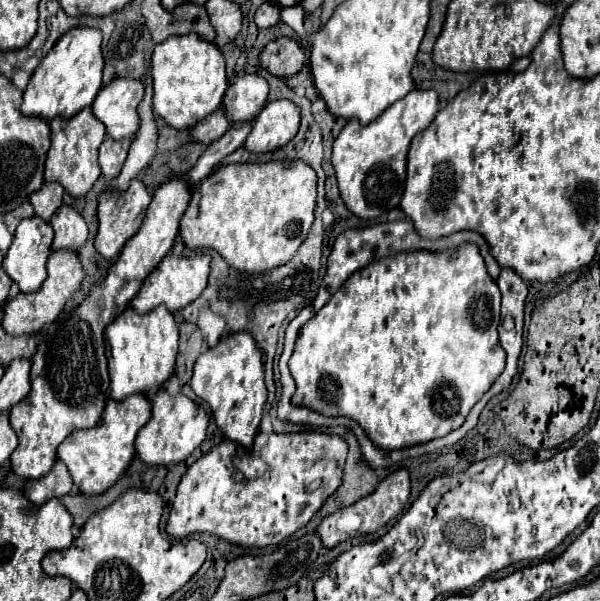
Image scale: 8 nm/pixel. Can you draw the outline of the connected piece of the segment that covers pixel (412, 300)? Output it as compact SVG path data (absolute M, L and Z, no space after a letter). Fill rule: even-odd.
M459 246L455 250L447 250L441 254L435 252L403 252L379 262L367 264L363 270L357 270L351 274L351 278L331 296L331 300L299 330L299 338L295 342L295 350L291 356L291 376L295 380L295 394L293 404L305 406L309 410L315 410L323 416L349 416L359 426L363 426L365 434L371 438L375 446L381 450L399 450L413 444L423 444L433 438L439 438L443 434L449 434L451 430L459 428L469 410L483 398L483 394L491 388L491 384L499 378L499 374L505 368L505 350L499 344L499 306L501 306L501 292L495 284L495 280L487 274L485 262L477 250L477 246Z

